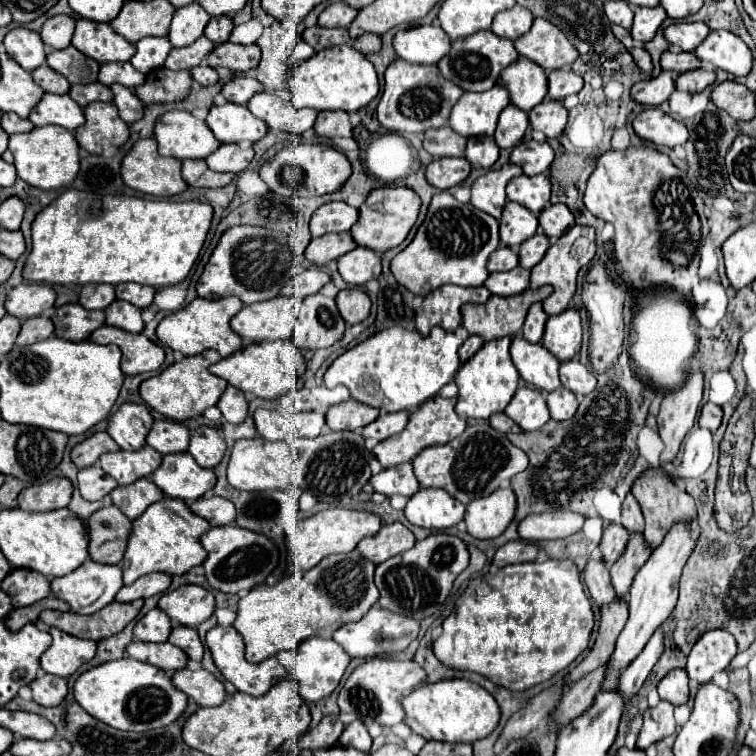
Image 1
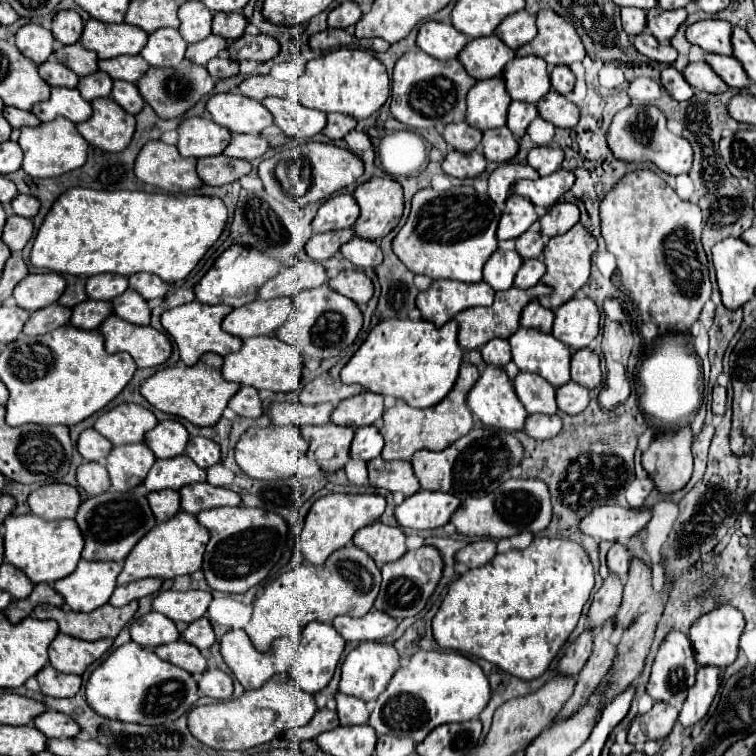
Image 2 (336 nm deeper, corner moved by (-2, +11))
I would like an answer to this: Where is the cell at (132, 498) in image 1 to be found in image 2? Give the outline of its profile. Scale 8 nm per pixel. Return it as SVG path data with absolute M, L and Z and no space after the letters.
M175 490L147 494L147 500L149 500L149 506L151 506L151 510L153 510L153 514L159 522L165 522L165 520L173 518L181 510L179 492L175 492Z

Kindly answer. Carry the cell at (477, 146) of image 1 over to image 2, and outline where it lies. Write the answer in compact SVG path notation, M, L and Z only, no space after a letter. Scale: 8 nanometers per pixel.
M503 126L503 128L495 128L495 130L485 130L483 132L481 150L483 150L483 154L485 154L485 158L489 162L503 164L503 162L509 162L517 154L519 142L509 132L509 128Z

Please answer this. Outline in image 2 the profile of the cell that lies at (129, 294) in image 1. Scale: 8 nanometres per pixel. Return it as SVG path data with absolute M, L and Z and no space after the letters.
M133 274L129 276L129 288L139 292L145 300L153 300L153 298L163 298L169 292L171 284L163 282L155 274Z

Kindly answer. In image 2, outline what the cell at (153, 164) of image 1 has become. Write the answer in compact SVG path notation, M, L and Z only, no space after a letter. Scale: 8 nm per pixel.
M153 140L141 148L135 160L135 174L151 186L177 194L195 190L203 184L195 166L195 158L183 158L175 146Z

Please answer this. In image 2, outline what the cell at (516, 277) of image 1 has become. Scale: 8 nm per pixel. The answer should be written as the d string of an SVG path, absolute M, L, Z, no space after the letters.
M525 260L515 276L515 286L523 290L531 288L543 278L543 274L545 274L545 264L541 260Z

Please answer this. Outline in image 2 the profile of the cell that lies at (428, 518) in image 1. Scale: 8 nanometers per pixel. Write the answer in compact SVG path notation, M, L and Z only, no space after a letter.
M419 490L395 508L395 518L403 528L433 530L445 526L457 508L459 498L453 494Z

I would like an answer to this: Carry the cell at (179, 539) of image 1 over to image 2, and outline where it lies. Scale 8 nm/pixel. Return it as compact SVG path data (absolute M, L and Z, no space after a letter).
M179 512L167 522L159 522L149 534L145 534L135 548L129 552L127 560L123 562L123 570L117 576L117 584L129 584L141 578L177 578L177 576L191 576L193 572L201 570L203 564L203 552L209 542L209 532L201 528L193 514Z

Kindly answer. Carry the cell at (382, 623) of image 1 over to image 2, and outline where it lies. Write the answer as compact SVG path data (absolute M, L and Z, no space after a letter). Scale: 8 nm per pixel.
M373 608L361 618L337 616L333 620L333 626L345 640L357 640L357 642L359 640L381 640L397 628L397 620Z

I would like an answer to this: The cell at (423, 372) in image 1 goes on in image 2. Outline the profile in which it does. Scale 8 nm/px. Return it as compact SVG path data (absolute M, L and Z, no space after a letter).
M389 318L379 322L361 344L361 348L353 354L353 358L341 370L343 384L361 384L365 390L375 394L389 394L393 398L405 400L413 408L429 408L439 404L453 388L459 366L463 360L463 350L457 344L457 322L449 320L445 326L437 328L427 320L409 320L409 318Z

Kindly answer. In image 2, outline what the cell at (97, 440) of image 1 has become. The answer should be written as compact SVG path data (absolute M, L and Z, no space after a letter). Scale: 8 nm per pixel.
M87 428L79 436L79 442L77 442L77 450L83 456L83 460L87 460L87 462L103 464L107 454L111 452L111 448L113 448L113 444L107 438L103 438L99 432L95 432L93 428Z

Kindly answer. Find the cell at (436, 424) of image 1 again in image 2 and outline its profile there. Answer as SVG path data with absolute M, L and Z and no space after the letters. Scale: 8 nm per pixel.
M463 364L459 370L459 378L453 386L453 390L437 404L427 410L417 410L403 400L397 400L397 404L383 414L383 426L381 426L381 436L385 438L385 448L381 452L381 458L385 460L411 460L411 456L419 450L445 450L451 446L455 440L465 436L473 428L473 416L471 410L467 408L465 400L469 390L479 378L479 370L473 364Z

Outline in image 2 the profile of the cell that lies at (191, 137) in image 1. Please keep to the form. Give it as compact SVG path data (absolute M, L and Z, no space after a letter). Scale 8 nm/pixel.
M185 118L179 128L179 154L189 158L205 158L223 154L231 142L231 132L209 118Z

